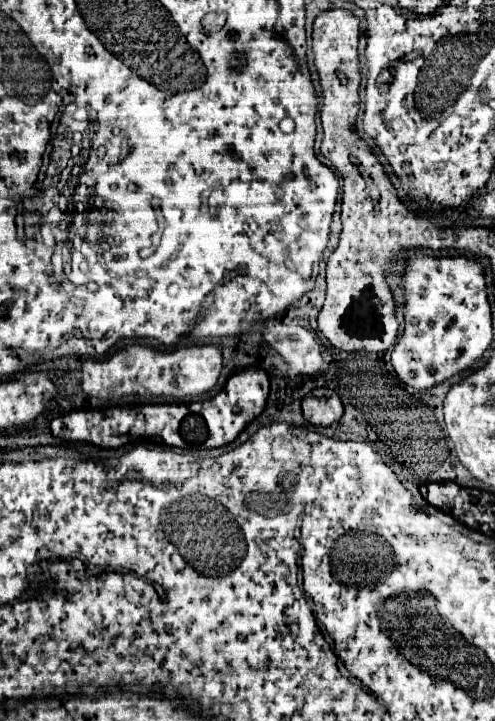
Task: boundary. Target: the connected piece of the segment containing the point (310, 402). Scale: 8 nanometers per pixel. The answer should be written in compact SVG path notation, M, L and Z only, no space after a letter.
M329 388L313 390L303 398L301 406L303 418L315 426L331 426L333 422L339 422L343 410L339 396Z

